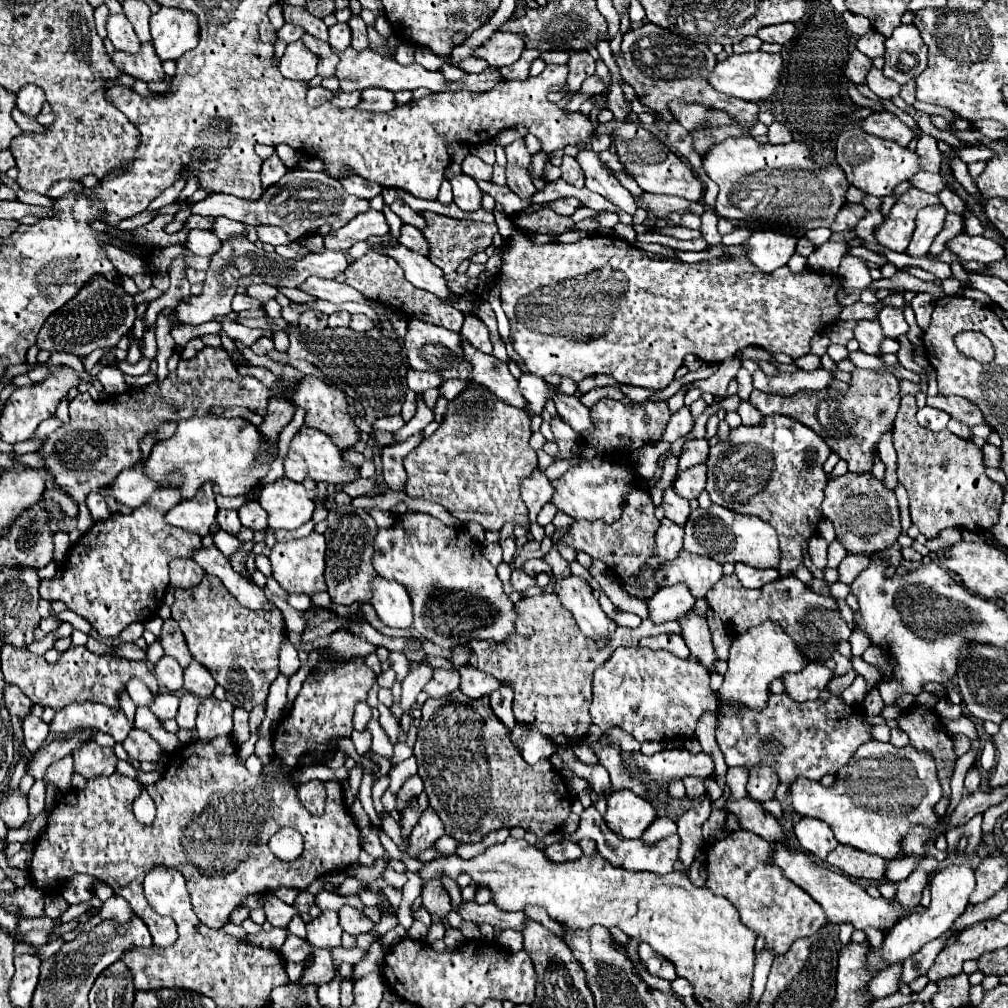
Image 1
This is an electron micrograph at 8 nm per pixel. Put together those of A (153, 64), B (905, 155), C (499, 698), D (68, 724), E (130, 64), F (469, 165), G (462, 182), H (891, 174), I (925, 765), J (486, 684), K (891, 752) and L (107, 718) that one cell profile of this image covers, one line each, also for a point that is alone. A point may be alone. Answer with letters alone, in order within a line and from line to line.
A E
B H
C
D L
F
G
I K
J

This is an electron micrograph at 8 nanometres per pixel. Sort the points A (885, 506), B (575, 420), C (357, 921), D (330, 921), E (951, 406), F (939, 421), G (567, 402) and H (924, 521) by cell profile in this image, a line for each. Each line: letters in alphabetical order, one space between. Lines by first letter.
A
B G
C
D
E
F
H

